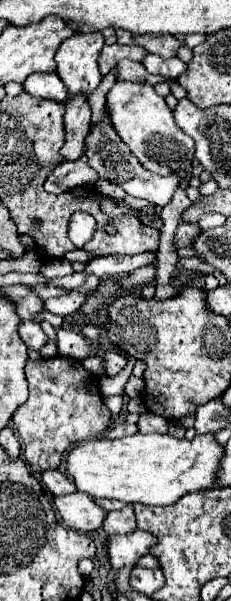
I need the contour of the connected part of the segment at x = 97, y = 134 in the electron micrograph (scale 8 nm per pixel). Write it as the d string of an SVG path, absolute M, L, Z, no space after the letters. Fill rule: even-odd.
M103 113L101 121L97 127L91 129L91 133L87 135L87 157L89 157L89 165L99 173L101 179L109 179L117 185L121 185L125 189L125 193L133 195L133 197L141 197L147 199L149 203L157 205L157 207L165 207L171 197L173 191L179 187L181 177L179 175L169 175L169 179L161 179L155 173L149 173L131 153L129 147L123 145L123 141L119 139L119 135L115 133L115 129L111 127L111 121L107 117L107 113Z

